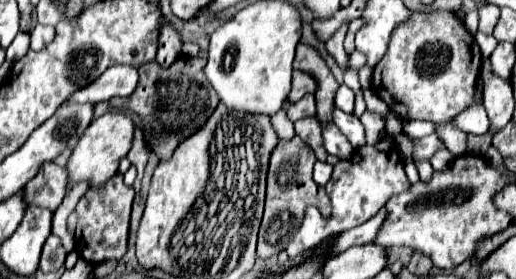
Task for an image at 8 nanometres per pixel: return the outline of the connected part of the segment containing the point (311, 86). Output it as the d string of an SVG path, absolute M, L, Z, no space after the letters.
M293 71L293 87L289 93L289 101L299 101L303 95L307 95L309 91L317 89L317 81L315 77L311 77L311 73L305 71Z

